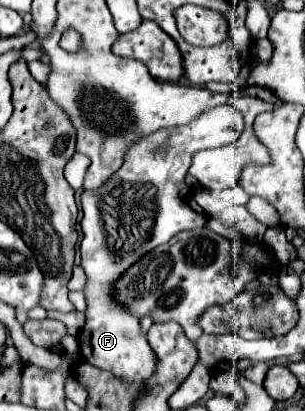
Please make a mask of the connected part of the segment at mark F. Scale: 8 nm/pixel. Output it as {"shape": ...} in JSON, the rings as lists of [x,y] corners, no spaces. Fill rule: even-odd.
{"shape":[[[214,106],[184,126],[162,128],[136,140],[124,152],[122,168],[112,174],[104,186],[82,194],[84,218],[80,226],[84,238],[80,244],[80,256],[82,268],[88,276],[84,288],[88,310],[86,326],[78,334],[78,344],[86,362],[110,370],[124,380],[150,378],[156,360],[146,342],[146,334],[140,330],[140,320],[126,314],[126,310],[114,302],[110,296],[110,284],[124,274],[124,268],[132,266],[132,262],[142,258],[148,250],[168,242],[182,230],[194,230],[206,224],[206,212],[196,204],[192,188],[184,184],[192,154],[204,148],[226,146],[234,142],[242,130],[244,120],[234,106]],[[158,146],[168,148],[168,152],[154,152]]]}

